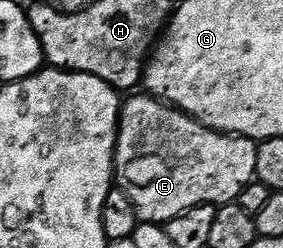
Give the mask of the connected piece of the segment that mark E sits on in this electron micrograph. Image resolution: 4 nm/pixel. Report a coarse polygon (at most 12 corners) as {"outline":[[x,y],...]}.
{"outline":[[149,93],[122,104],[114,178],[141,222],[237,201],[255,140]]}

